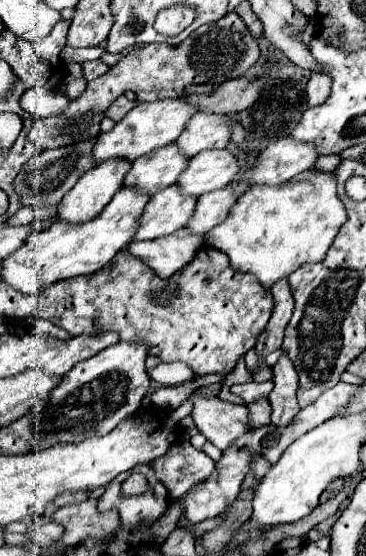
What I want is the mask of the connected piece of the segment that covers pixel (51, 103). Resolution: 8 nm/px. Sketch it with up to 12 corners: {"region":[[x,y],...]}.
{"region":[[40,86],[28,88],[20,108],[34,118],[60,114],[66,96]]}

